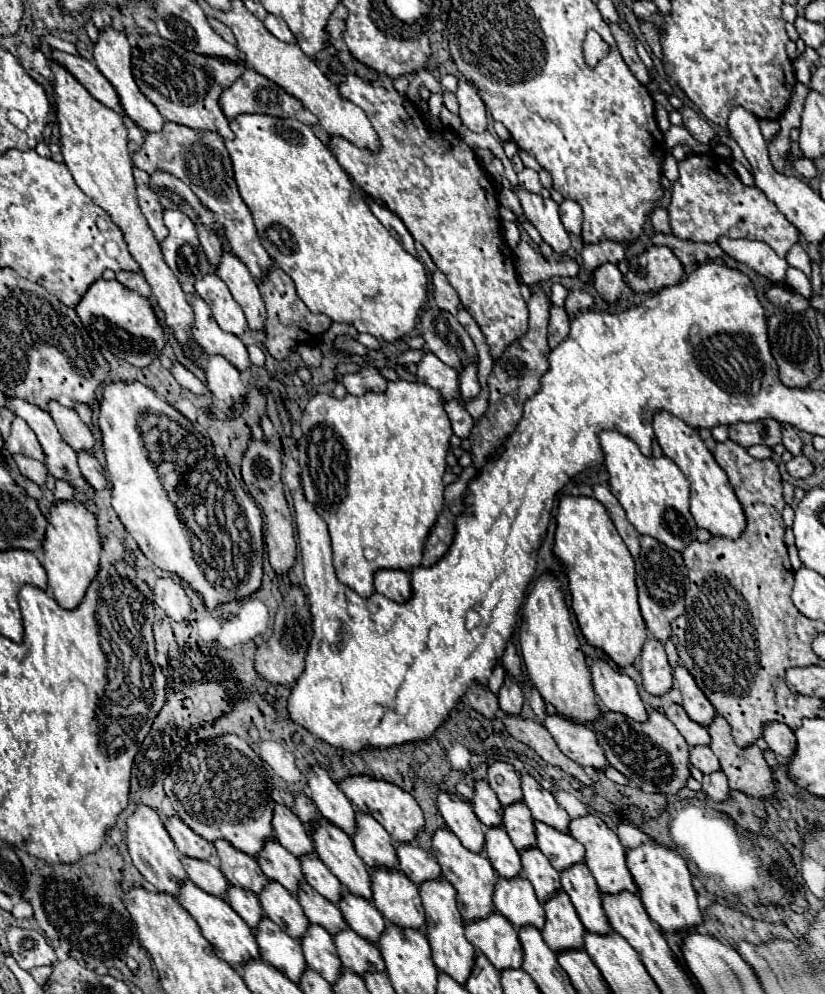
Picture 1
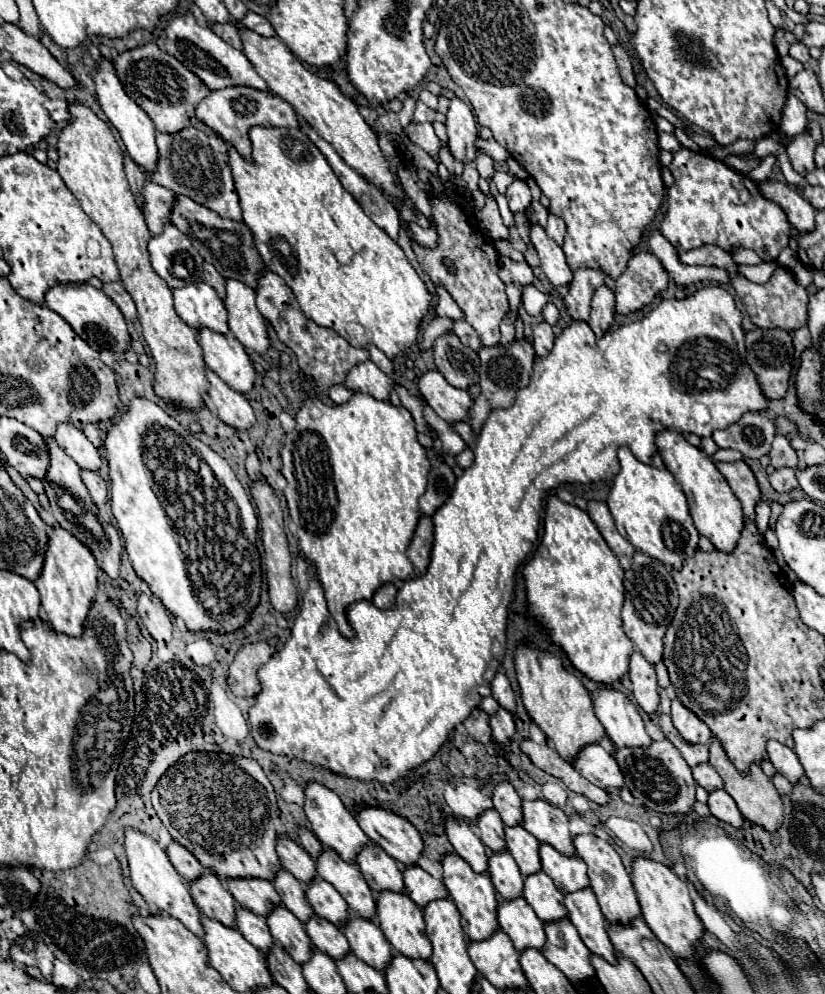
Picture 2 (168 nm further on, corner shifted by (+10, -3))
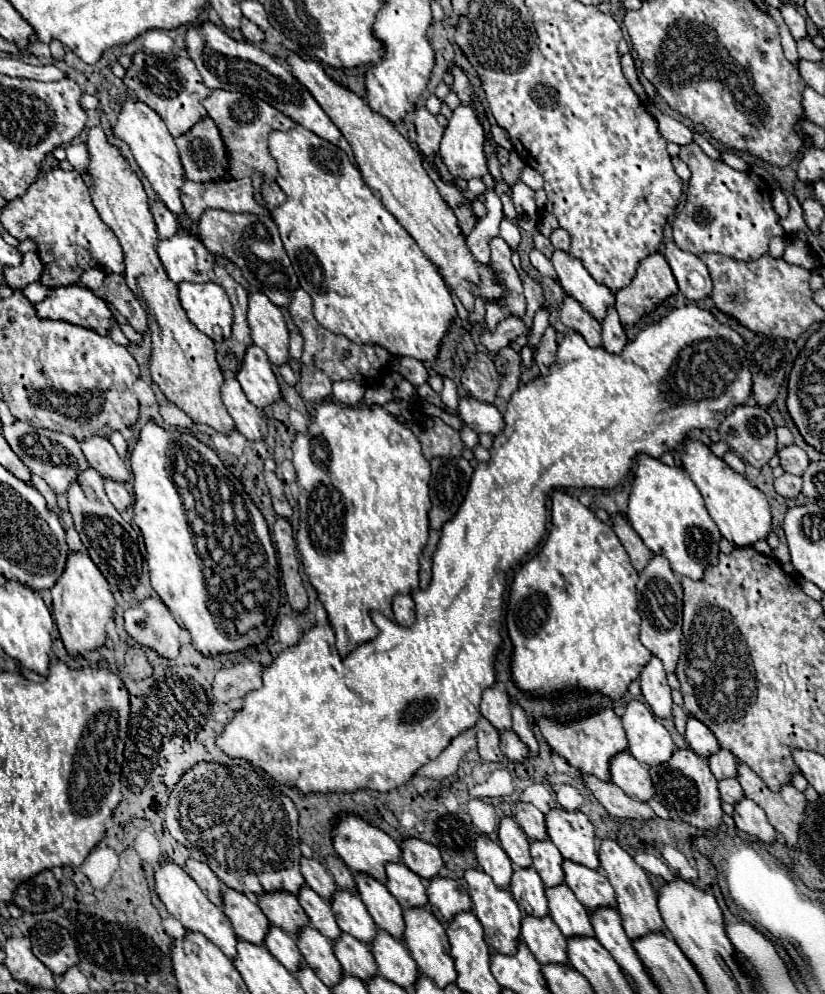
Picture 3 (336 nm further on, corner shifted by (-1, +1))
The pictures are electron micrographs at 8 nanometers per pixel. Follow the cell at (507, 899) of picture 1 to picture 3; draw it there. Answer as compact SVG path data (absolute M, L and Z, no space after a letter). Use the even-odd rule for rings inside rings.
M550 916L522 920L522 940L540 964L570 964L566 954L566 936Z

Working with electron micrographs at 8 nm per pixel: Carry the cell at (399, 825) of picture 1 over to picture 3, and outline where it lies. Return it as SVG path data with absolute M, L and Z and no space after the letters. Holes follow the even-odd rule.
M404 840L402 862L422 880L436 878L444 868L438 848L434 848L432 844L424 844L422 840Z

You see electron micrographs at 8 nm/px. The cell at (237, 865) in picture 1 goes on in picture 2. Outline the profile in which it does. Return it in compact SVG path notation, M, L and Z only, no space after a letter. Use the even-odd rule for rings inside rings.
M227 878L225 880L227 890L231 896L251 912L257 914L269 914L273 906L281 904L279 894L275 892L273 884L269 880L261 878Z

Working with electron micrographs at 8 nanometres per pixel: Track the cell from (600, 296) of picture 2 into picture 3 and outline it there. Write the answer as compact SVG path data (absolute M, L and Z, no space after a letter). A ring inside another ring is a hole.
M610 306L608 316L602 322L602 344L610 354L620 354L622 348L626 346L626 342L628 342L628 338L620 324L618 312L614 310L614 306Z

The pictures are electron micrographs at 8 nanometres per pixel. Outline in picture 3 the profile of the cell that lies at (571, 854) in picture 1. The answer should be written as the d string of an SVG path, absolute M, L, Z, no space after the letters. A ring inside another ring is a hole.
M564 860L564 874L568 888L576 894L588 912L598 908L616 908L614 888L602 872Z

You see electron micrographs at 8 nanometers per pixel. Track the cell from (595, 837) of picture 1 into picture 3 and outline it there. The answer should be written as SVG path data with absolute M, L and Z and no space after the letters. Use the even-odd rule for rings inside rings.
M602 840L598 856L600 856L600 866L604 868L610 884L616 890L618 912L622 916L622 924L624 924L628 938L636 940L636 938L642 938L650 932L664 932L664 922L662 922L662 916L658 912L654 888L652 888L646 872L634 862L634 858L626 850L622 850L614 840Z

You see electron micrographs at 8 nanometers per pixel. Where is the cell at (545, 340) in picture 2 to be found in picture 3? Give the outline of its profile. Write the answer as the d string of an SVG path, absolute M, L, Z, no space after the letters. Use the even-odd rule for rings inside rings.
M550 326L550 328L544 332L542 340L540 340L540 346L538 346L536 354L534 354L534 362L536 362L542 370L546 370L546 368L550 368L550 366L554 364L554 360L556 360L556 332L554 332L554 328Z

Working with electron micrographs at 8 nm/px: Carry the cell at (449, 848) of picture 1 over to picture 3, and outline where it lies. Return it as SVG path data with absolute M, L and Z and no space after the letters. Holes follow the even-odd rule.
M468 870L464 874L464 880L468 884L468 894L472 898L474 904L474 914L478 916L480 924L484 926L484 940L486 944L500 954L516 954L518 950L518 938L520 938L520 922L522 922L522 912L518 908L518 904L514 902L512 894L508 890L498 890L492 882L492 878L488 874L484 874L482 870Z

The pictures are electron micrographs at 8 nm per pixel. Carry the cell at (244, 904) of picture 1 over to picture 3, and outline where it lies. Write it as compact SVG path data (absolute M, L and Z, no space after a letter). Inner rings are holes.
M270 926L270 932L266 936L266 942L264 946L268 948L268 952L286 968L290 970L292 974L296 974L304 960L302 960L302 954L298 950L298 944L296 944L296 938L288 932L282 932L280 928L276 926Z

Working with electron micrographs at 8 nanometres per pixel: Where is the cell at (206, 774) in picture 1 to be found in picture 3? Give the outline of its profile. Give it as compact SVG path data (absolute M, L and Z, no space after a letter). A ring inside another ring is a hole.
M198 764L196 768L190 768L190 770L182 776L182 780L176 784L176 788L172 790L172 794L170 794L170 800L168 800L168 806L166 806L166 826L168 826L170 834L172 834L172 838L174 838L176 842L180 842L182 846L186 846L186 848L192 852L192 858L194 858L194 860L200 860L200 862L208 864L210 870L212 870L228 888L232 888L232 890L236 890L236 892L242 892L242 894L252 892L252 894L256 894L256 896L262 896L262 894L270 894L270 892L280 892L280 890L284 890L284 892L290 892L290 894L298 894L300 888L306 884L306 882L304 882L304 876L302 876L302 872L300 872L300 858L302 858L302 854L300 854L300 834L298 834L298 810L296 810L294 802L292 802L288 796L280 794L280 792L274 788L274 784L272 784L270 780L262 778L254 768L252 768L252 770L242 770L242 768L238 768L238 766L226 768L226 766L220 766L220 764Z

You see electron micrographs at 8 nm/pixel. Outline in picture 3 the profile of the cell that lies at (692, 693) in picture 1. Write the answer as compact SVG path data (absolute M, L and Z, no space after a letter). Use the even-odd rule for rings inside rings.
M688 716L684 736L686 736L690 750L694 750L702 758L708 758L720 750L718 740L716 740L716 736L712 736L710 728L706 724L700 724L700 720L696 720L694 716Z

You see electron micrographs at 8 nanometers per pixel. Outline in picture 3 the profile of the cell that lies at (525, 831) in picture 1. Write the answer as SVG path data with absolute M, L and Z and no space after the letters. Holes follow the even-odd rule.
M540 840L530 844L530 854L534 860L534 870L540 874L546 888L564 884L564 870L562 870L562 854L552 844L552 840Z

